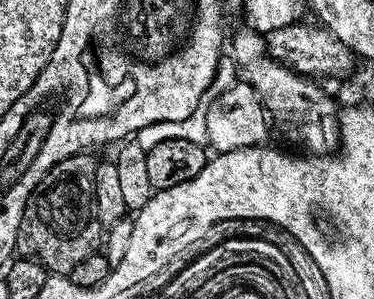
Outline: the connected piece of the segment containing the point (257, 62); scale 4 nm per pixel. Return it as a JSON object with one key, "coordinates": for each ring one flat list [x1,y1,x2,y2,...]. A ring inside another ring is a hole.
{"coordinates":[[244,30,233,39,233,59,241,70,240,78,252,85,253,92,263,101,264,110,271,116,272,122,281,126,287,138,301,139,302,145,309,150,306,152,336,152,339,147,339,107,333,104,334,100,310,78,269,58,266,40,258,32]]}

